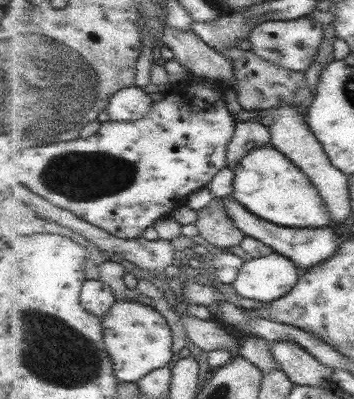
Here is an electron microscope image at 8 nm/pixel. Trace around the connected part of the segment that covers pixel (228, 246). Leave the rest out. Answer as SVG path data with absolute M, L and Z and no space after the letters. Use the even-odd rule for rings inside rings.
M214 198L198 215L196 223L203 238L224 250L241 250L247 234L226 210L224 199Z

